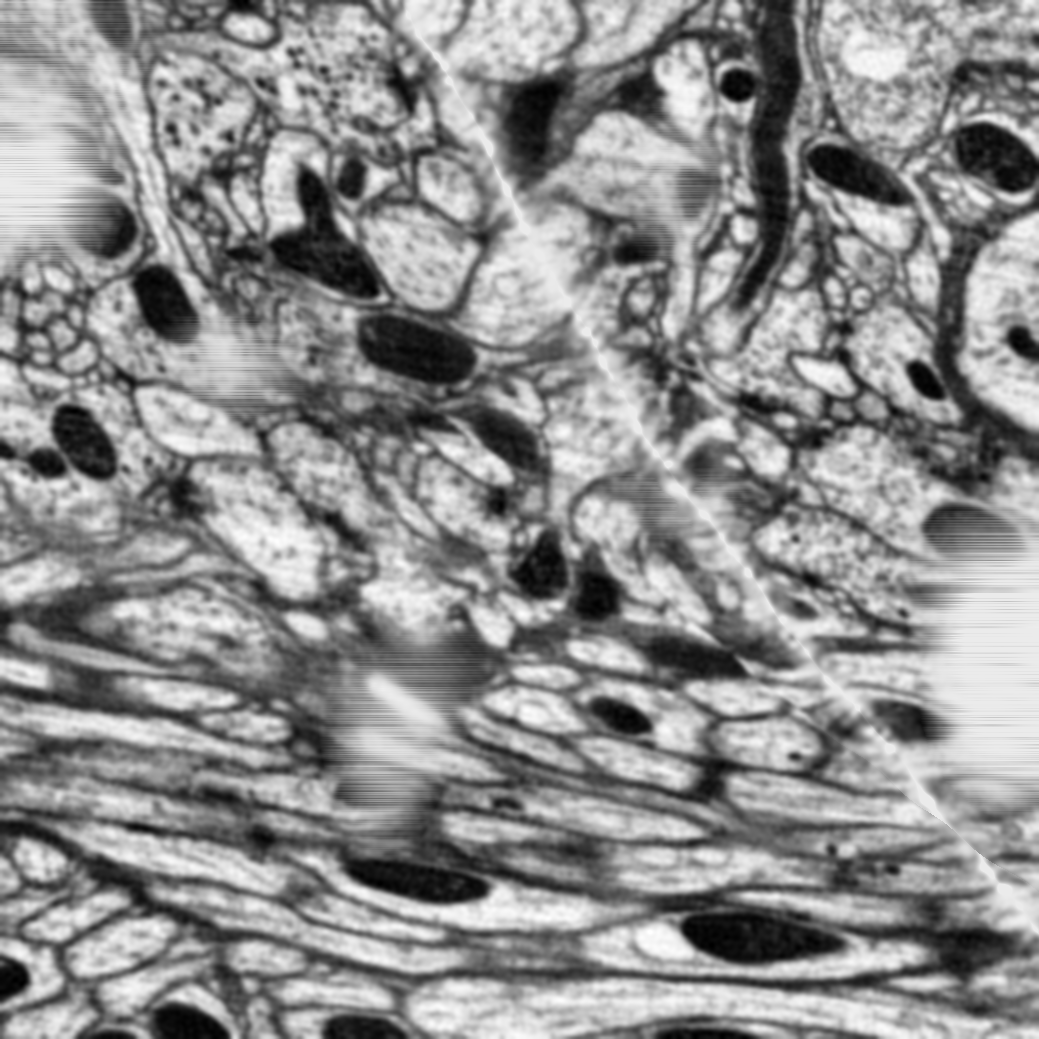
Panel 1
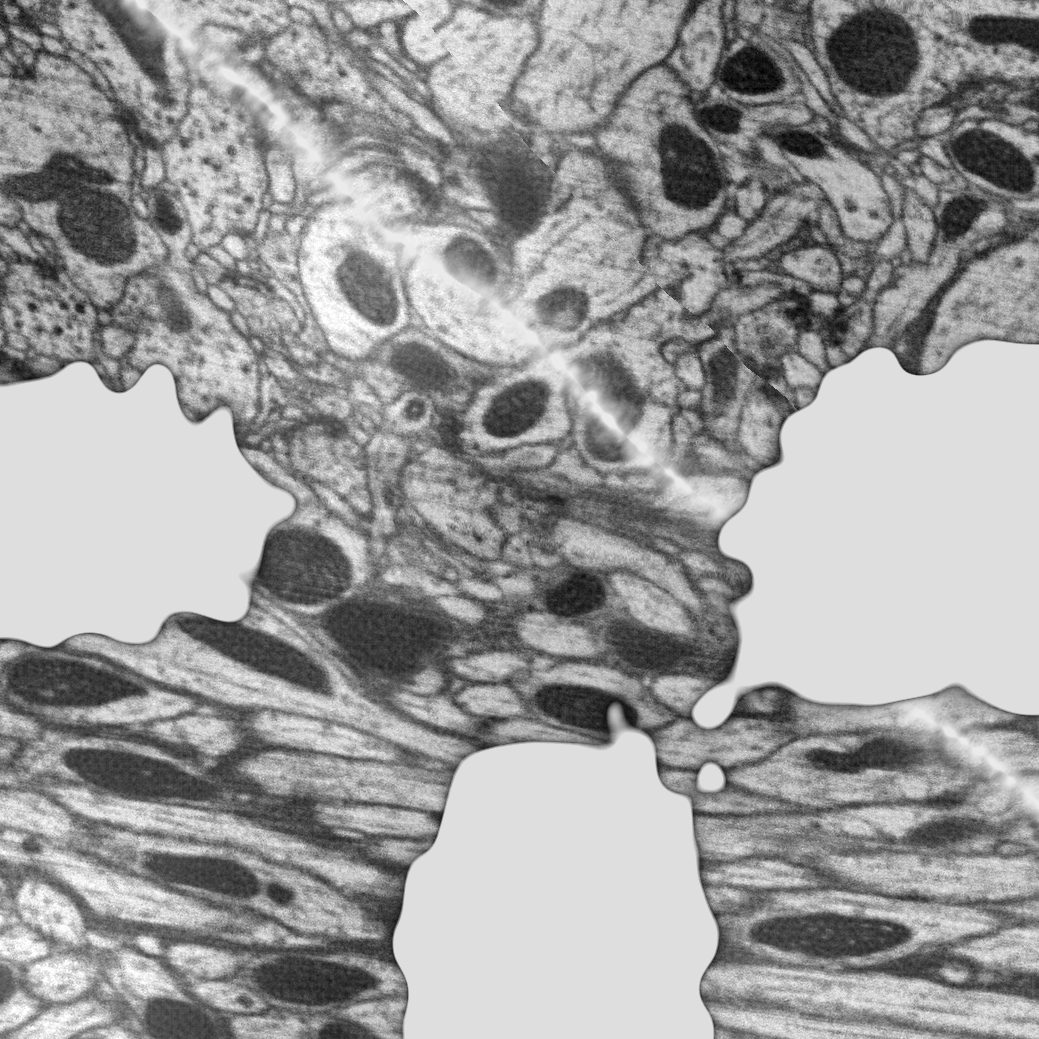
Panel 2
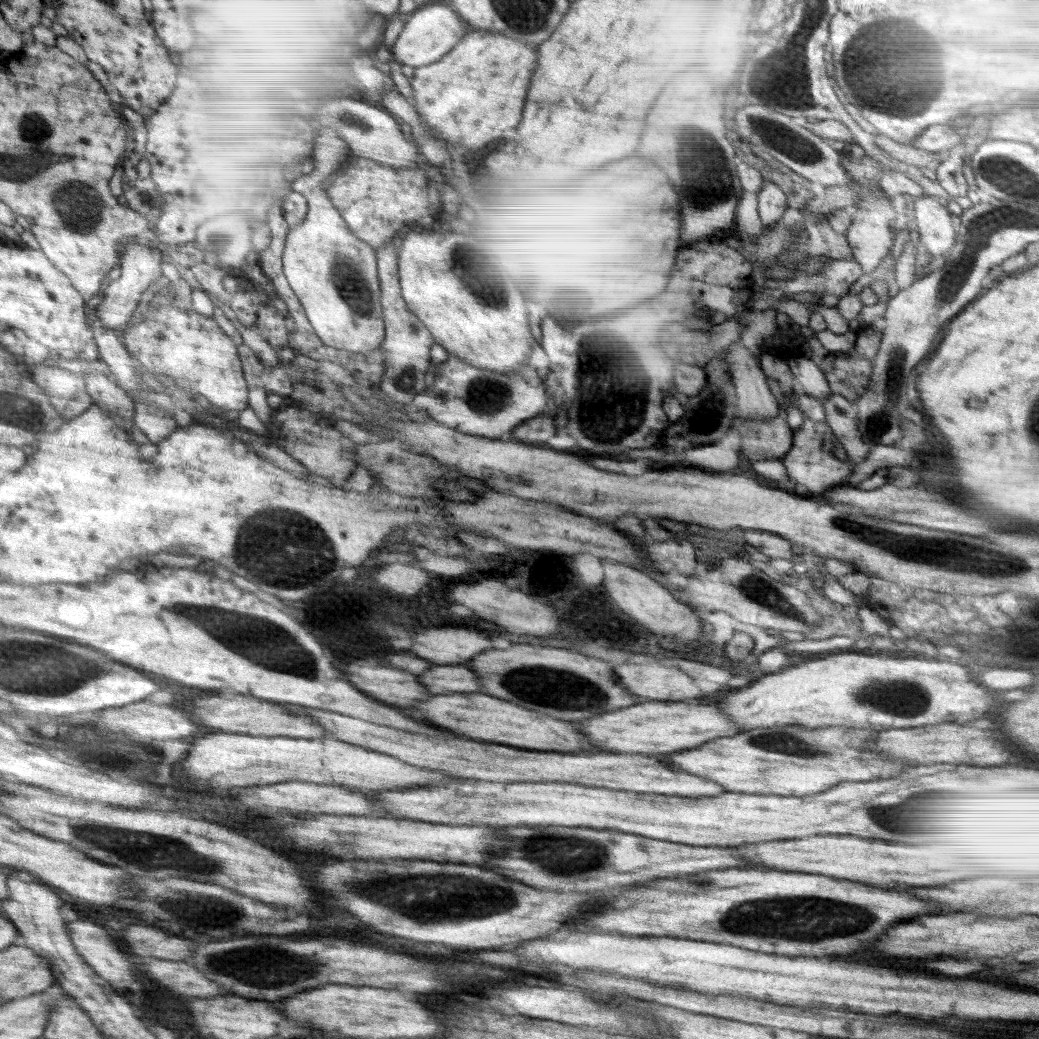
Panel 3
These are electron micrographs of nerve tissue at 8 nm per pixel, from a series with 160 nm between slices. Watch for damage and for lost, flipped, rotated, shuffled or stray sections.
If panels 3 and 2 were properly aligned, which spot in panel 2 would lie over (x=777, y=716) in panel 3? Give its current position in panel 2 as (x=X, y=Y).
(x=796, y=734)

